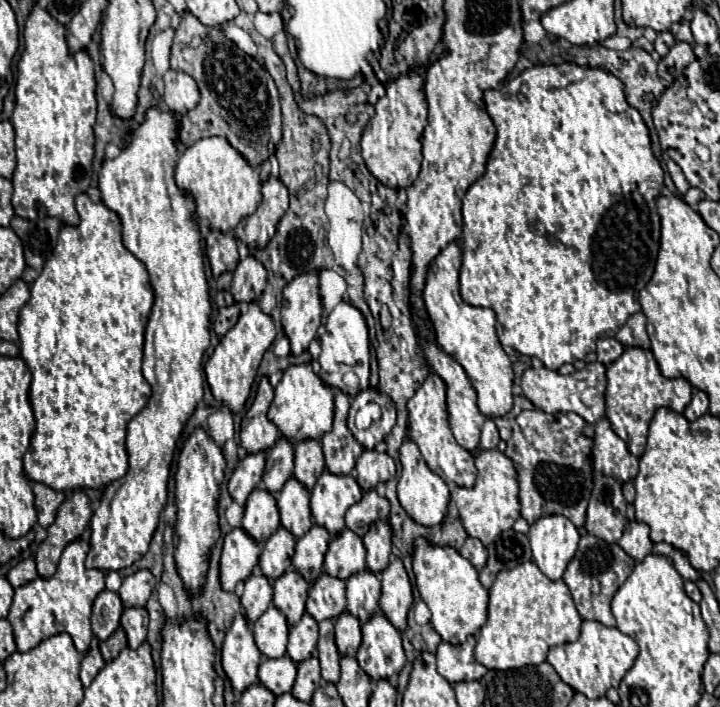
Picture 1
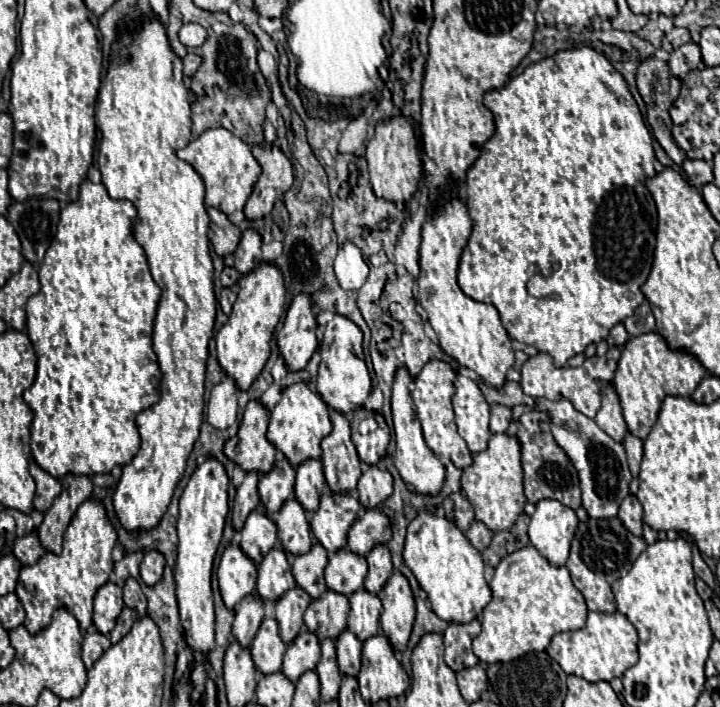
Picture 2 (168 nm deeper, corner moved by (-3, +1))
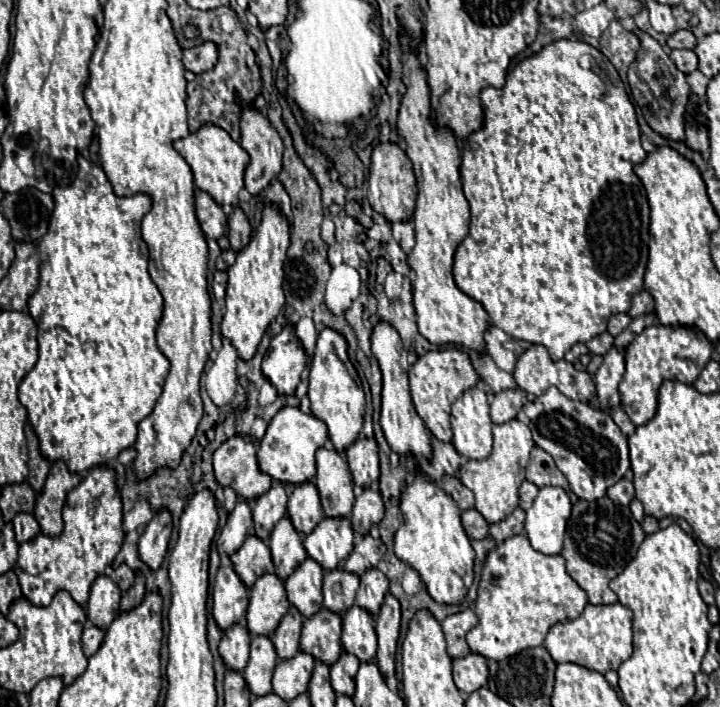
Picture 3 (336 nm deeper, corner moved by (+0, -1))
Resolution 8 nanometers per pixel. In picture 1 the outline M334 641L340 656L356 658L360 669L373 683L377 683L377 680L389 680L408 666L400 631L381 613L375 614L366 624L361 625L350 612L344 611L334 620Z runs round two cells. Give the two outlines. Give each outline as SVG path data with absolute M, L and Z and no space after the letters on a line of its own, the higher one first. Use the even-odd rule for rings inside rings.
M344 611L334 620L334 641L341 657L357 656L362 640L361 624L350 612Z
M375 614L361 625L362 640L357 656L361 670L370 681L389 680L408 666L401 633L383 614Z

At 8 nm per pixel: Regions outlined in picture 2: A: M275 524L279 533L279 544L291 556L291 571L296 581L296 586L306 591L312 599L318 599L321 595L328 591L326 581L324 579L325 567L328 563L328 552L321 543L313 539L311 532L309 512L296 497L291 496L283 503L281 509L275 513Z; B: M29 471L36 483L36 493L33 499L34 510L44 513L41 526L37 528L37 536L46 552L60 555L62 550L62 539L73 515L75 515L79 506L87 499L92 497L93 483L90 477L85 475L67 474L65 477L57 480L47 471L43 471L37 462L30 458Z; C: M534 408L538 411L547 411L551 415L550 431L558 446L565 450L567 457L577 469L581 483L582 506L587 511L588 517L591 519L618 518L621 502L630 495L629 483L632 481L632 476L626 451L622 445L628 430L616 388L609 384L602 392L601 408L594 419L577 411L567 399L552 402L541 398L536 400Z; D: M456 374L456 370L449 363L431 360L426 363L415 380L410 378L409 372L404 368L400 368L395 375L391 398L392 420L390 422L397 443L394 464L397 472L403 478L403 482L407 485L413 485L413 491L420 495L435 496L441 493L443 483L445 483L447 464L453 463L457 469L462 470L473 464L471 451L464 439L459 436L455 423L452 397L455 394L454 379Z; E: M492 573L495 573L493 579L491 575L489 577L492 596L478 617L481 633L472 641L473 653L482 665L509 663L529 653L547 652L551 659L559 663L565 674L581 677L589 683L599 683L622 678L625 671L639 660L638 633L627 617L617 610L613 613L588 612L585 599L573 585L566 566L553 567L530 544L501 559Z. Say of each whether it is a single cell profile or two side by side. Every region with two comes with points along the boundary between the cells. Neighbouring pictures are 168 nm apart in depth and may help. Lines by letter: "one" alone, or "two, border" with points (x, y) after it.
A: two, border (314, 540), (307, 550), (291, 557)
B: two, border (59, 480), (61, 491), (44, 513)
C: two, border (594, 419), (594, 422), (602, 430), (617, 442), (622, 443)
D: two, border (413, 380), (410, 386), (410, 397), (420, 423), (424, 443), (446, 464)
E: two, border (588, 612), (585, 623), (581, 628), (559, 632), (550, 641), (545, 649), (546, 651)

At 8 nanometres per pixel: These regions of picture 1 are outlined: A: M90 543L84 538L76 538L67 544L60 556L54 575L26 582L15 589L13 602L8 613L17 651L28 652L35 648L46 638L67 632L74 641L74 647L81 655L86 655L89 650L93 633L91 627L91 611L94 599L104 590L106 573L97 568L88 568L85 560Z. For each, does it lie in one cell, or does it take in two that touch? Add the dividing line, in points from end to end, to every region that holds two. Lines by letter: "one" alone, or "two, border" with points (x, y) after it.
A: one

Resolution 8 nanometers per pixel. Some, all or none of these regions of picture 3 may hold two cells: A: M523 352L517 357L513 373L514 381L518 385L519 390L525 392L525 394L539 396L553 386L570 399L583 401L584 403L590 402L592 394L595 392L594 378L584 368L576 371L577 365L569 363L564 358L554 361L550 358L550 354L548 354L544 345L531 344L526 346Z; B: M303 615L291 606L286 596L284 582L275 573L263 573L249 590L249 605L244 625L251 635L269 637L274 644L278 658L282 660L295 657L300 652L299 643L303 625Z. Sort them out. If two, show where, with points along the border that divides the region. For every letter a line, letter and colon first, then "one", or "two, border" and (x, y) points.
A: one
B: two, border (291, 606), (277, 624), (271, 637)

